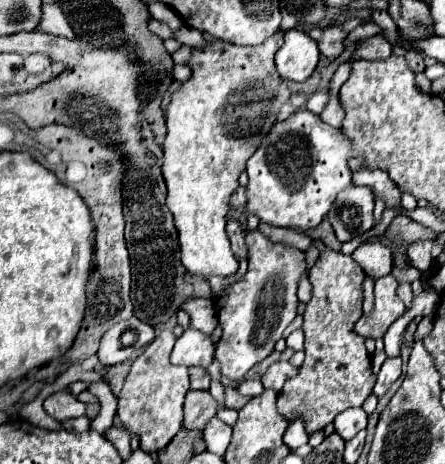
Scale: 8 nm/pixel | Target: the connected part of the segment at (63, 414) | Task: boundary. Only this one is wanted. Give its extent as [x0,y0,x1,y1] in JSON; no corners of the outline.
[44,388,86,420]

